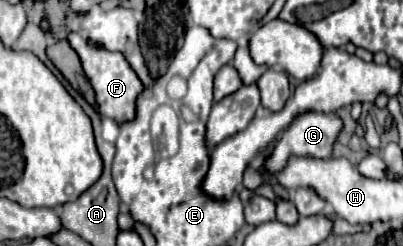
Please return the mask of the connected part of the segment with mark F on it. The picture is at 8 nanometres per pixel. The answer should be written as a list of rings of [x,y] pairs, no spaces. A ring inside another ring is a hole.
[[[68,32],[66,38],[72,44],[72,48],[78,52],[82,66],[84,66],[84,72],[86,72],[86,76],[88,76],[94,92],[96,92],[98,112],[102,116],[112,118],[118,124],[134,120],[136,118],[136,100],[144,92],[144,84],[140,82],[140,78],[136,76],[132,66],[126,62],[126,58],[120,52],[108,52],[108,50],[102,50],[98,46],[92,46],[78,32]]]

